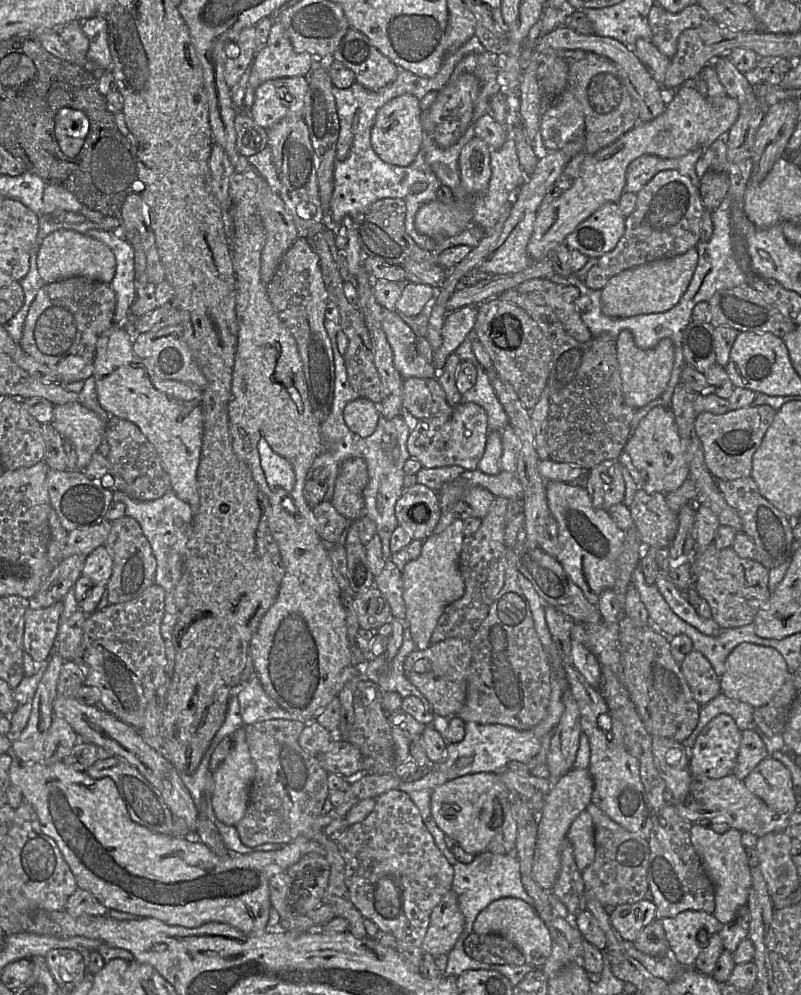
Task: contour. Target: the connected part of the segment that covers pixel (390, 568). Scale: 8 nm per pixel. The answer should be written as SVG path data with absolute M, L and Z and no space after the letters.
M390 559L386 560L382 572L374 577L373 585L387 598L391 616L405 622L406 607L403 600L402 573Z

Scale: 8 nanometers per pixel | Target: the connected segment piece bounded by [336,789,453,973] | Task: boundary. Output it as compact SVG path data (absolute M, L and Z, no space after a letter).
M389 790L376 798L374 809L363 821L347 827L336 844L345 863L345 885L351 902L379 930L395 937L397 952L413 972L421 973L422 942L430 915L442 897L452 890L453 868L436 846L418 808L405 792Z

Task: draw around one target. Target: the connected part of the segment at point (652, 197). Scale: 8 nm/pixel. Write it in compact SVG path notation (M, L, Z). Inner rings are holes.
M675 170L661 171L636 195L635 210L625 218L624 235L612 251L597 259L585 277L583 283L592 290L602 290L613 276L625 270L681 255L700 241L705 209L698 187L688 177Z

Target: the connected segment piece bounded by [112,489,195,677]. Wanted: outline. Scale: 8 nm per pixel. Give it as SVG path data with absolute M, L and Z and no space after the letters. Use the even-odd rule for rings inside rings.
M171 489L159 499L152 501L139 501L124 492L112 492L113 501L125 504L125 516L132 517L139 523L156 559L155 583L162 587L165 592L165 613L161 622L160 633L164 641L167 658L166 675L172 677L176 654L172 634L180 615L180 610L175 603L175 590L183 574L184 551L195 516L192 514L189 504L181 500ZM175 518L182 519L181 526L175 525Z

